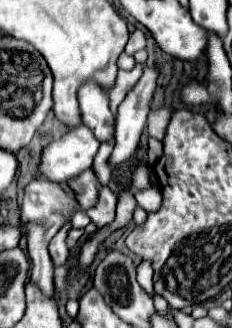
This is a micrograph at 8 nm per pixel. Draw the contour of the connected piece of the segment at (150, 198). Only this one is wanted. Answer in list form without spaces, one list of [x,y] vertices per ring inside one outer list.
[[[150,187],[146,191],[138,191],[136,193],[136,201],[138,205],[146,211],[146,213],[152,213],[152,211],[158,211],[160,205],[162,205],[162,195],[158,191],[158,187]]]

